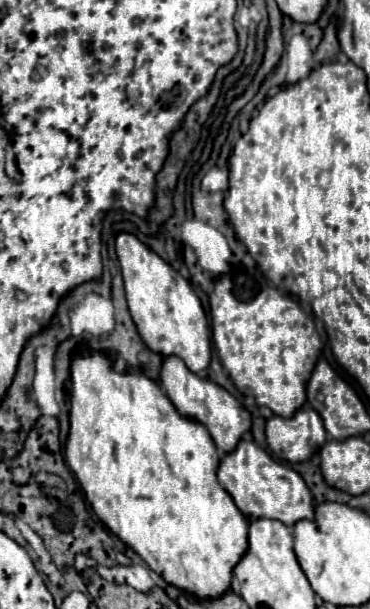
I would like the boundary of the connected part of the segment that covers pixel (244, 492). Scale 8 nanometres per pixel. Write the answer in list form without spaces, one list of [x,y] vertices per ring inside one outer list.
[[[241,439],[237,447],[219,461],[217,479],[247,519],[267,517],[289,527],[299,519],[313,519],[313,497],[301,475],[275,461],[251,439]]]

